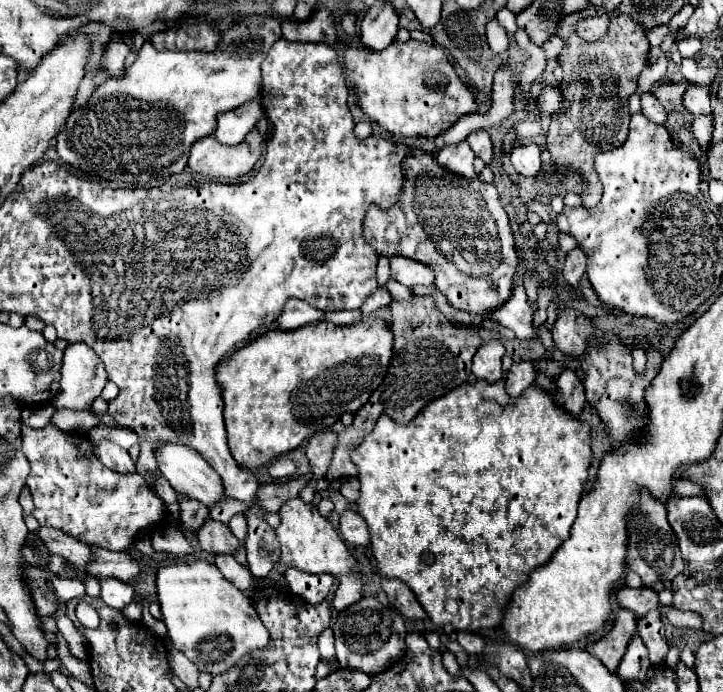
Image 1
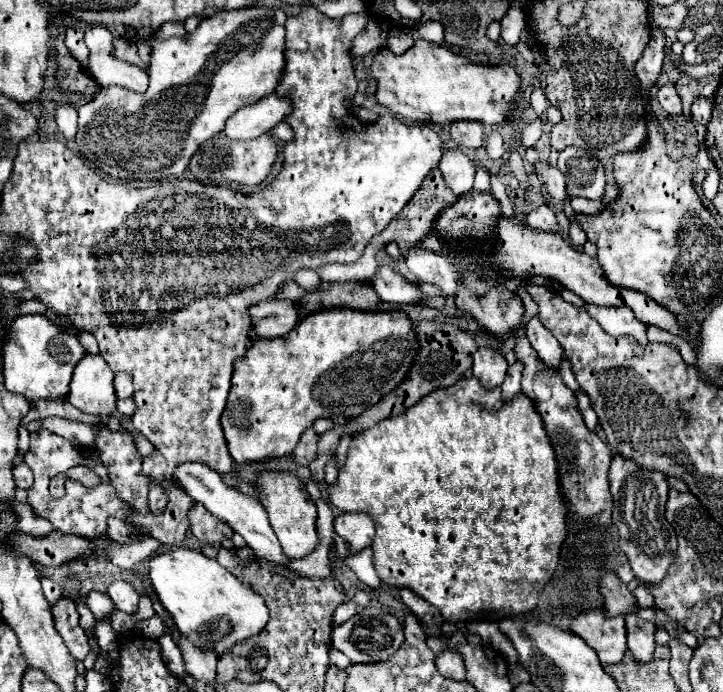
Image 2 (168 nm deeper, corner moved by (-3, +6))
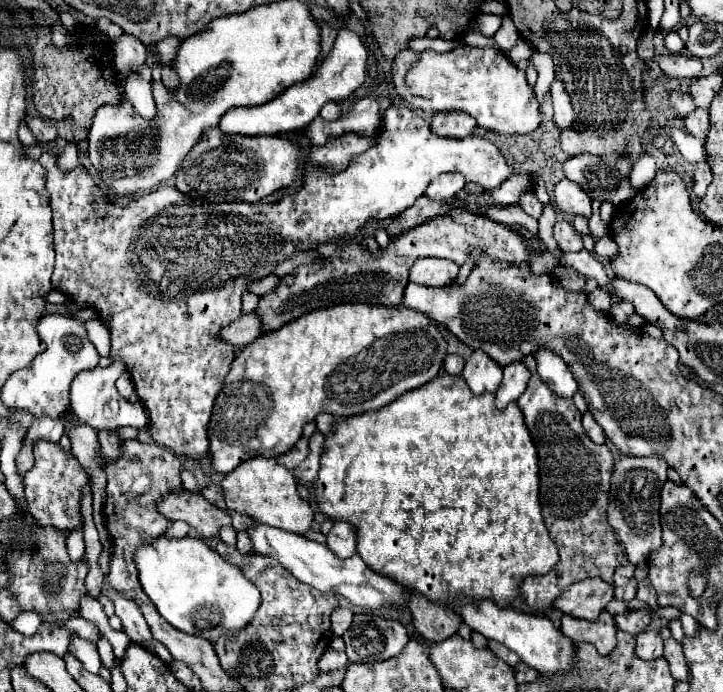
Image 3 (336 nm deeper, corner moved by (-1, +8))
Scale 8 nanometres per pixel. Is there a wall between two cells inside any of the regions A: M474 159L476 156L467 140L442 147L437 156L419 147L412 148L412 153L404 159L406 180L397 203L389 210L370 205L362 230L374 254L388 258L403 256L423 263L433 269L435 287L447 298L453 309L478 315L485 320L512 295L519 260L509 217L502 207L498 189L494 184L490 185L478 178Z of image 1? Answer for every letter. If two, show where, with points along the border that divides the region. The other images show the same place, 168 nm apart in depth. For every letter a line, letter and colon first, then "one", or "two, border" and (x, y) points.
A: two, border (436, 156), (436, 161), (441, 166), (455, 174), (460, 174), (466, 178), (477, 178)

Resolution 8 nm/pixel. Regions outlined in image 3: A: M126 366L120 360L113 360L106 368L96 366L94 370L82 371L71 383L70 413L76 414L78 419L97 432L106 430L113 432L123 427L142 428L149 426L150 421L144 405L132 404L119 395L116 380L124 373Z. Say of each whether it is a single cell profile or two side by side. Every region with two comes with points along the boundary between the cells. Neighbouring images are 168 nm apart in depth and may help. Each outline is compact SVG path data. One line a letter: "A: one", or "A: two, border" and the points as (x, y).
A: one

